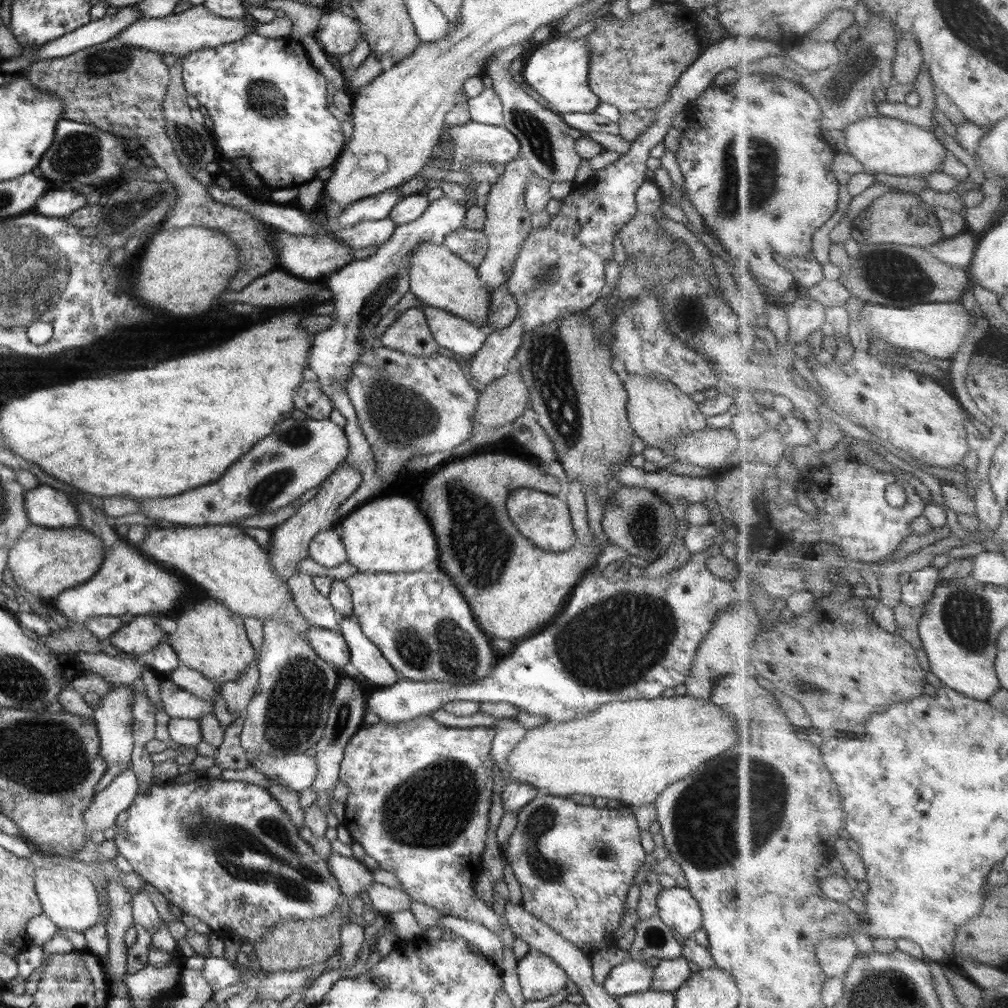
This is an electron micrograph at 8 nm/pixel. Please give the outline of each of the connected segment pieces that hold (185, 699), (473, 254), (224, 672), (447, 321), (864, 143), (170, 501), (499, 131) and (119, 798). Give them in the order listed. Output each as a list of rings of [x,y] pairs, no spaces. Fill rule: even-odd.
[[[163,676],[160,682],[160,696],[163,710],[170,718],[192,718],[199,720],[205,714],[213,712],[213,702],[202,700],[186,690],[176,686]]]
[[[460,227],[452,231],[443,242],[448,250],[477,267],[487,255],[489,247],[485,232]]]
[[[204,596],[180,610],[176,620],[177,630],[168,634],[167,641],[176,652],[180,664],[198,670],[214,685],[222,686],[226,682],[238,680],[256,659],[255,648],[247,637],[243,619],[221,602]]]
[[[423,305],[418,308],[424,312],[429,329],[439,346],[469,359],[482,348],[487,334],[480,326],[439,308]]]
[[[885,114],[850,124],[846,128],[846,145],[849,154],[862,162],[868,173],[881,172],[896,176],[932,174],[950,154],[946,144],[934,132]]]
[[[290,417],[274,427],[272,434],[256,442],[254,448],[248,454],[244,454],[236,464],[232,464],[232,468],[226,470],[226,474],[220,480],[188,490],[180,496],[142,499],[140,500],[140,513],[151,519],[168,520],[176,525],[234,525],[241,522],[243,518],[264,513],[266,510],[273,511],[284,505],[292,505],[307,490],[316,488],[328,479],[330,474],[336,472],[346,460],[348,449],[349,444],[344,428],[337,426],[330,419],[307,418],[298,421]]]
[[[470,120],[464,125],[449,126],[447,134],[449,134],[451,142],[453,142],[453,147],[451,148],[452,160],[447,165],[439,166],[440,169],[446,171],[456,170],[462,172],[467,168],[467,164],[473,162],[473,160],[503,166],[515,159],[521,152],[521,144],[518,137],[504,125],[485,125]]]
[[[129,767],[116,776],[105,789],[96,793],[96,797],[93,798],[92,804],[87,808],[83,816],[88,835],[94,830],[104,831],[107,828],[114,827],[117,816],[134,802],[138,793],[138,778],[133,768]]]

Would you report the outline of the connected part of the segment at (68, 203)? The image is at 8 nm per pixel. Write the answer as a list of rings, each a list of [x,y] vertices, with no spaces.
[[[51,187],[34,206],[34,212],[47,217],[64,219],[80,207],[87,206],[84,195],[73,190]]]

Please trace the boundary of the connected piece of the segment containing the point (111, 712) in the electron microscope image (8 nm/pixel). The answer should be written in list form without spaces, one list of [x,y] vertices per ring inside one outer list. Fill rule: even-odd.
[[[112,684],[112,689],[101,696],[101,705],[93,709],[93,719],[100,737],[99,755],[109,768],[131,760],[133,687]]]

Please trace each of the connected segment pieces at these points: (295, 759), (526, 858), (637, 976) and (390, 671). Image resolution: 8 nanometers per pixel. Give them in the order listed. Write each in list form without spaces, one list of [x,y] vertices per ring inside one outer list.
[[[259,753],[250,760],[250,766],[254,766],[266,778],[272,777],[298,792],[310,787],[318,776],[316,759],[305,753],[288,753],[286,756]]]
[[[535,796],[518,813],[518,824],[502,848],[522,890],[525,910],[540,922],[552,927],[578,948],[587,944],[592,951],[613,946],[612,934],[624,917],[629,888],[648,854],[640,844],[640,830],[633,811],[627,806],[617,809],[576,803],[563,796]]]
[[[627,959],[610,970],[602,986],[614,998],[644,992],[652,986],[653,972],[648,961]]]
[[[354,615],[339,618],[339,633],[346,641],[350,653],[350,666],[354,666],[364,682],[378,686],[392,686],[400,676],[384,658],[381,650],[363,633]]]

